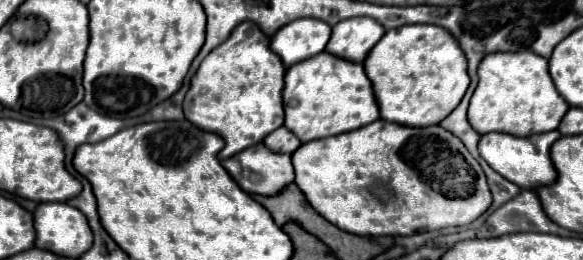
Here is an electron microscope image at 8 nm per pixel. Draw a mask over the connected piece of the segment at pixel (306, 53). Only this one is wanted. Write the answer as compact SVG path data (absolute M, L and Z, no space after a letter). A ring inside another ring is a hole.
M295 20L293 24L285 24L281 32L271 36L271 50L283 60L285 66L293 66L301 60L307 60L325 50L329 42L331 26L323 20Z

